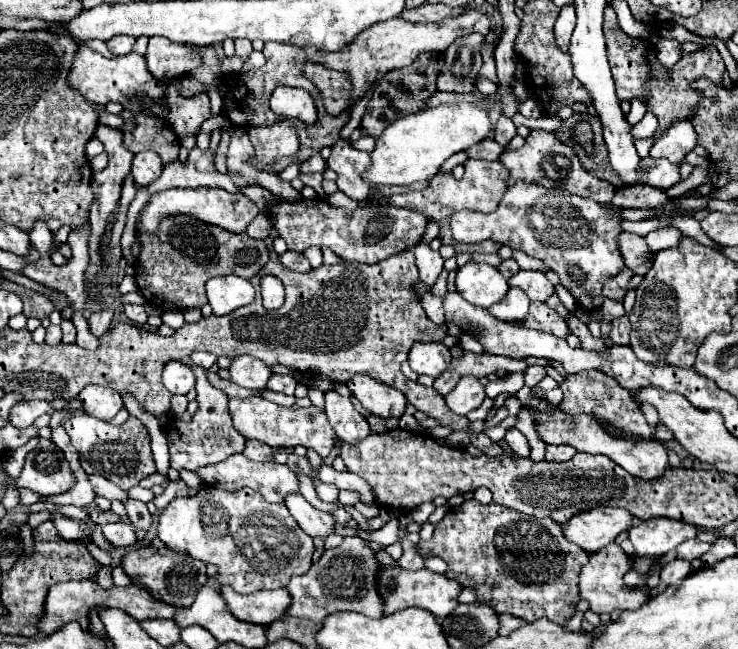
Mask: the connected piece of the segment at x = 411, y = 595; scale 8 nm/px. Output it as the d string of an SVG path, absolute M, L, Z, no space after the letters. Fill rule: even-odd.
M382 566L378 574L378 590L380 590L380 596L384 598L386 614L394 614L398 610L414 606L414 608L424 608L432 612L436 618L446 618L458 606L458 596L462 592L462 586L458 582L448 580L444 574L436 574L426 568L410 572L398 566Z

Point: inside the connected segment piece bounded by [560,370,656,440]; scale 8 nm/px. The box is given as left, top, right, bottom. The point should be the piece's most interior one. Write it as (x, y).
(593, 393)

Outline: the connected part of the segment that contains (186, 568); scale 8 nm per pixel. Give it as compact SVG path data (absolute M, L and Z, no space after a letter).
M146 546L138 548L138 550L130 550L124 558L122 558L122 568L124 572L132 578L132 584L148 590L148 594L152 594L154 598L172 604L172 606L190 606L194 602L196 592L206 584L208 576L206 576L206 564L200 560L194 560L192 556L184 554L184 552L172 552L168 548L160 548L154 550L152 546L148 548L146 556Z

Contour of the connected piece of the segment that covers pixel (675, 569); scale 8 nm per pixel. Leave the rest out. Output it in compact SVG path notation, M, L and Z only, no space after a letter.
M672 560L672 562L668 562L668 564L662 568L660 580L666 582L666 584L676 584L676 582L684 580L690 572L692 572L690 562L684 562L684 560Z

